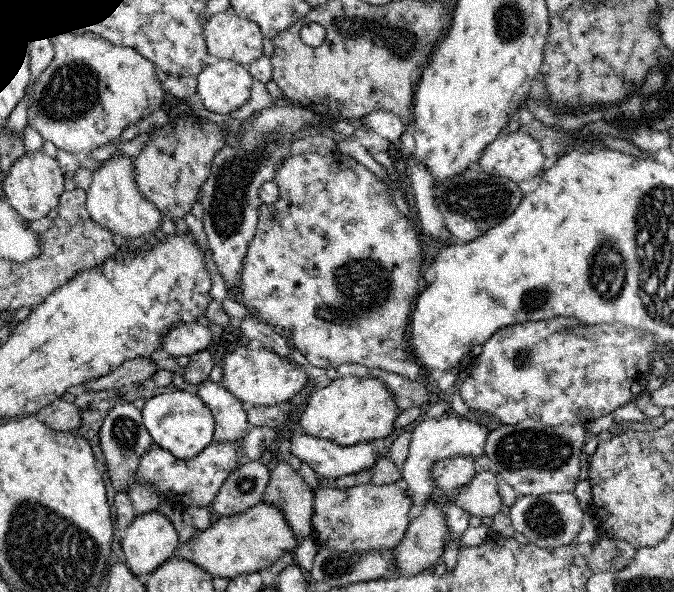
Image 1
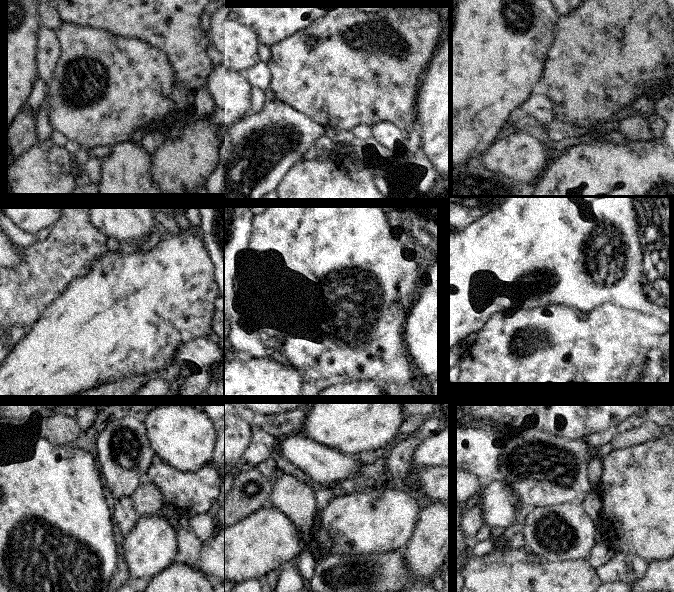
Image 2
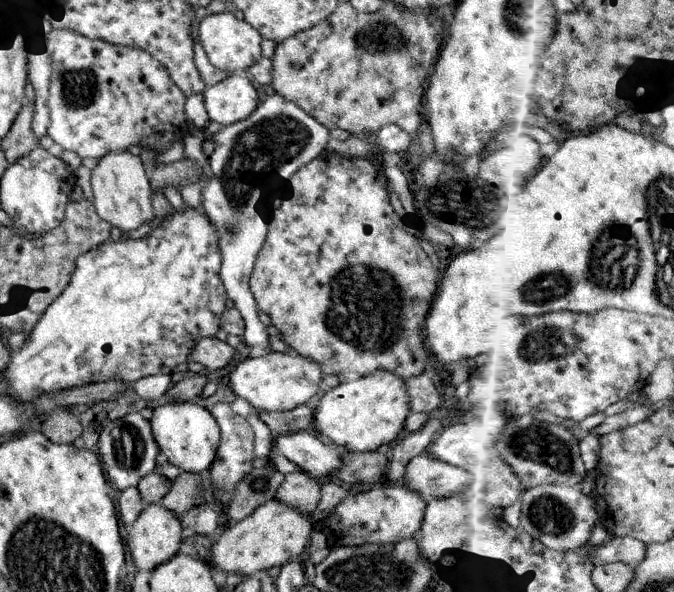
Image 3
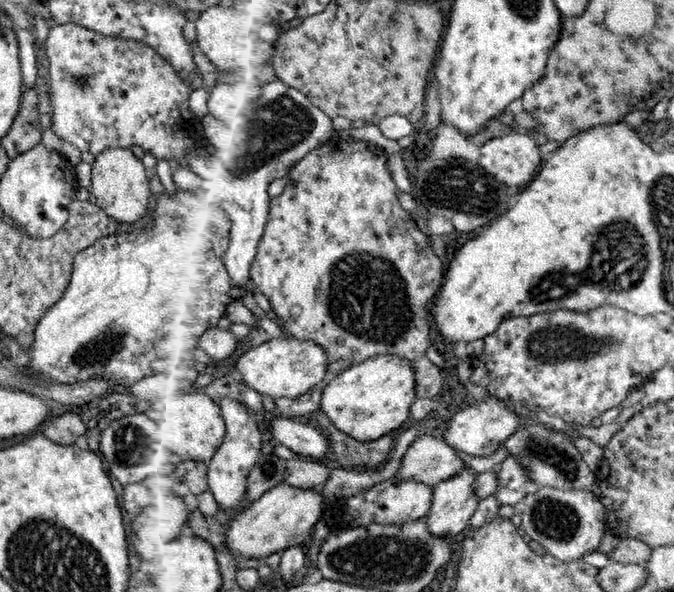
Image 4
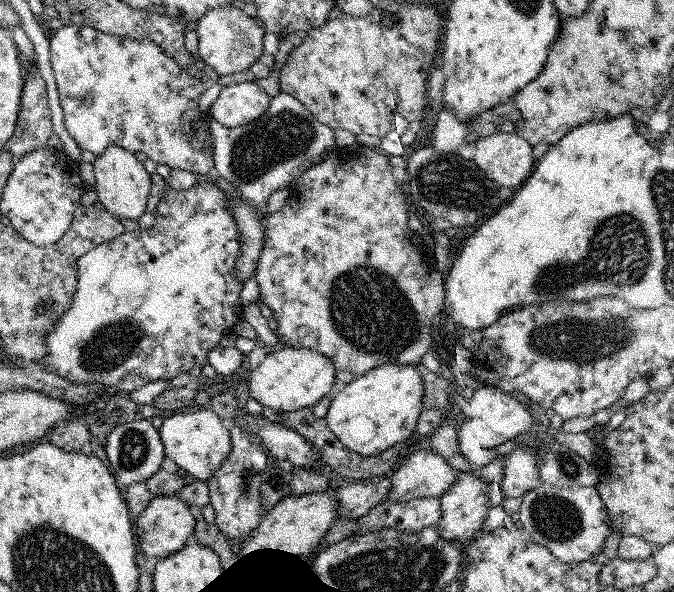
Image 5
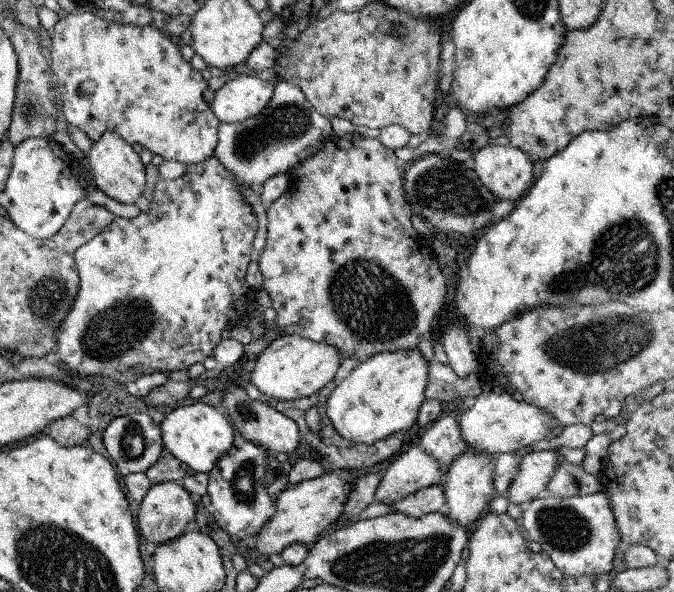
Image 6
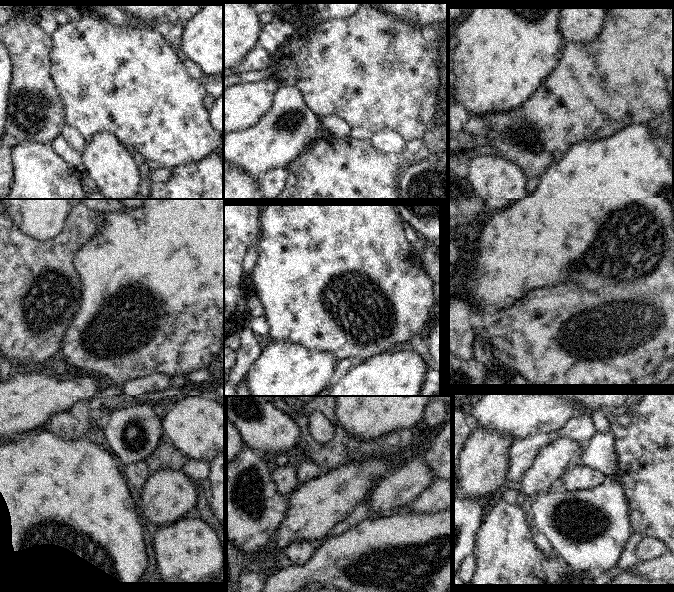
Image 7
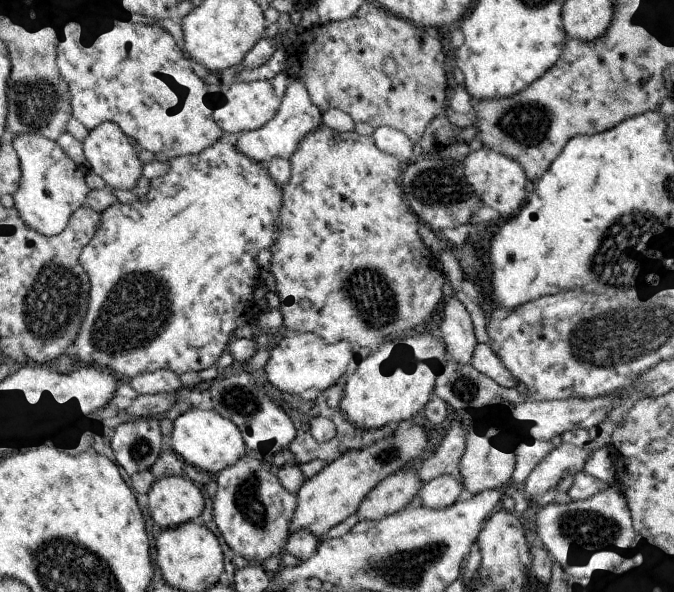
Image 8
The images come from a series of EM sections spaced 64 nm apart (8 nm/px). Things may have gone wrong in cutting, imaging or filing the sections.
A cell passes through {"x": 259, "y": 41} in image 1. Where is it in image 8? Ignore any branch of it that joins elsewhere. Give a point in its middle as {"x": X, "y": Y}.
{"x": 218, "y": 34}

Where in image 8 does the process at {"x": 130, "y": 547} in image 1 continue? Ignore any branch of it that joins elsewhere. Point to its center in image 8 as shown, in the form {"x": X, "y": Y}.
{"x": 173, "y": 501}

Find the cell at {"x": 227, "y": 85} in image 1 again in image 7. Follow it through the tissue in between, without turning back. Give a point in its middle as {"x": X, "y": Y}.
{"x": 240, "y": 107}

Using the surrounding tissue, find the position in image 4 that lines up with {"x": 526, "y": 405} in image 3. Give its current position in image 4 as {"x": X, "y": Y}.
{"x": 527, "y": 407}

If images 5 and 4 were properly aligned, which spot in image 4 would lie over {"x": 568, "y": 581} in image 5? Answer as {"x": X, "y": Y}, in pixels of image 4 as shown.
{"x": 571, "y": 585}

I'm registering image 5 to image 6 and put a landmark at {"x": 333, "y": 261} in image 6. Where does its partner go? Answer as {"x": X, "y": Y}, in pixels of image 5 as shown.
{"x": 335, "y": 270}

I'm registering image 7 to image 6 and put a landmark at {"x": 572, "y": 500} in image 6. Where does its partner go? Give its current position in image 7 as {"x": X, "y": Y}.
{"x": 577, "y": 492}

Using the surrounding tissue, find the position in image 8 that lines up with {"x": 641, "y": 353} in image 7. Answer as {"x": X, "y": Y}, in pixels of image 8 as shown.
{"x": 642, "y": 364}

